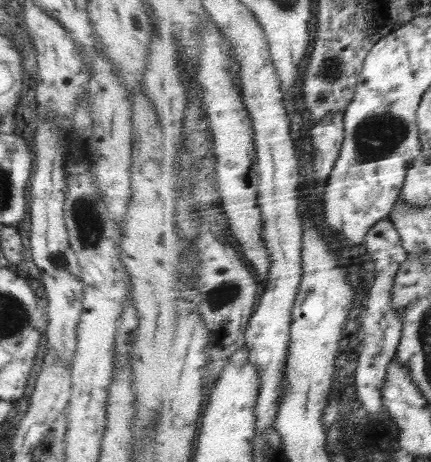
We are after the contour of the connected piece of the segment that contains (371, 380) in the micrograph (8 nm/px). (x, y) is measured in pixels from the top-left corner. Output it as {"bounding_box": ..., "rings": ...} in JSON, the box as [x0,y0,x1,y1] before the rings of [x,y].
{"bounding_box":[356,218,408,413],"rings":[[[389,218],[378,223],[367,238],[366,249],[372,255],[377,264],[375,282],[368,294],[368,300],[364,302],[366,309],[361,316],[363,341],[361,342],[358,357],[356,379],[358,395],[363,407],[372,413],[385,411],[383,387],[386,383],[390,364],[397,357],[400,344],[403,340],[404,325],[400,313],[396,312],[393,303],[393,289],[397,280],[398,272],[402,265],[408,261],[408,251],[404,248],[403,240],[397,226]]]}

